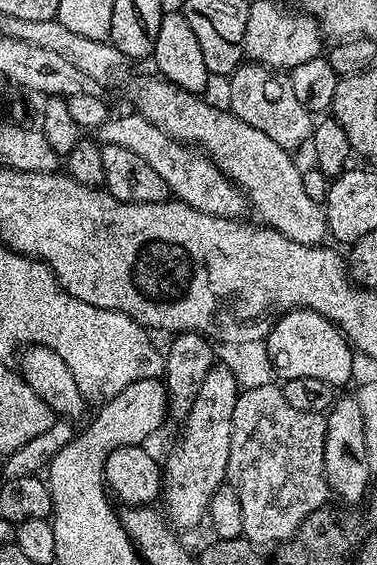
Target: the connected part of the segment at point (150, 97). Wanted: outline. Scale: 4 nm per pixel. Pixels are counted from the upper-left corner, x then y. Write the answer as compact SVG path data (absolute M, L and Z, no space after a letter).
M155 74L143 76L131 84L131 100L135 103L134 111L144 116L149 122L153 122L153 126L165 130L165 134L169 134L175 140L190 144L210 156L213 163L242 190L247 197L248 205L259 211L258 219L266 227L276 228L281 234L285 234L285 238L293 238L293 242L322 245L329 236L327 213L320 201L309 198L309 194L305 194L303 173L300 165L297 166L291 161L292 153L277 146L277 142L273 142L273 138L268 138L266 134L261 134L261 130L253 130L249 122L241 122L241 118L234 116L231 111L223 109L222 112L221 109L206 104L203 99L202 95L186 92L183 88Z

